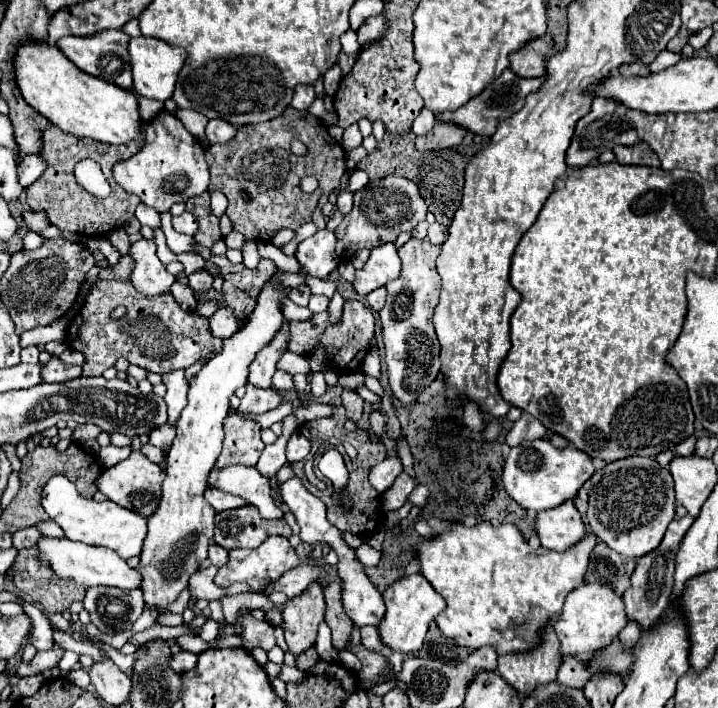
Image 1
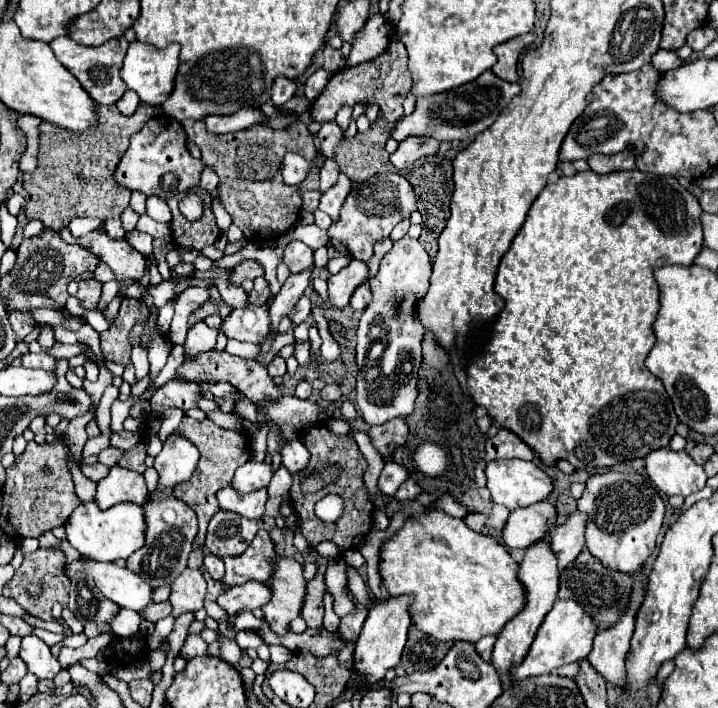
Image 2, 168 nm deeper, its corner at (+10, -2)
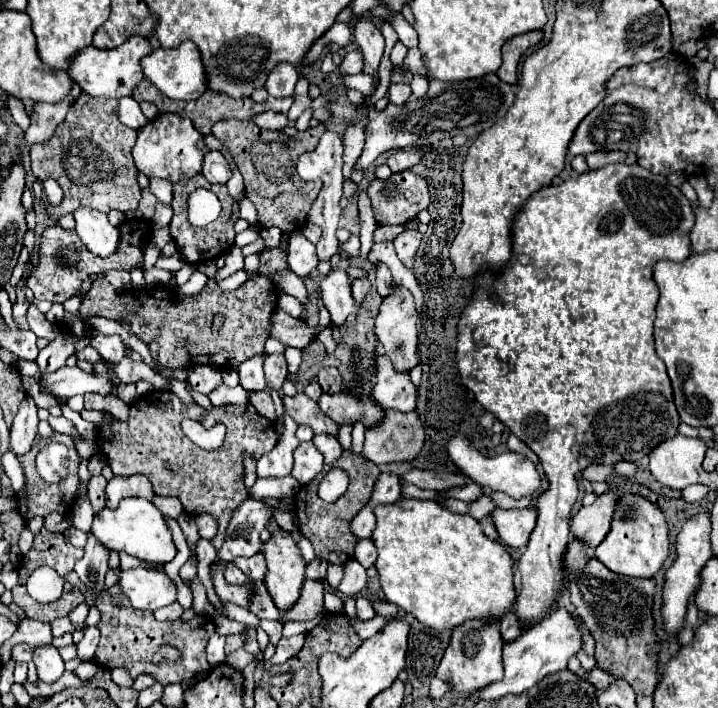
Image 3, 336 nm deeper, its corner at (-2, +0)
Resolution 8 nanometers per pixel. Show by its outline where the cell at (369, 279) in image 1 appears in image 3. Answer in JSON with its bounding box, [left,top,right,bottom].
[320,269,356,327]

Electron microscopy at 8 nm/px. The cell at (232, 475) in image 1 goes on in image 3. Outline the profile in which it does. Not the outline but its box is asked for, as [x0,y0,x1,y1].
[258,413,298,479]

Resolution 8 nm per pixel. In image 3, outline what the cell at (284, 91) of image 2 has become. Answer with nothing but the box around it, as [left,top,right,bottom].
[266,63,298,97]

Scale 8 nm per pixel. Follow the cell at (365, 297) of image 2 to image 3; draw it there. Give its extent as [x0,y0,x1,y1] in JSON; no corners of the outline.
[352,279,372,305]

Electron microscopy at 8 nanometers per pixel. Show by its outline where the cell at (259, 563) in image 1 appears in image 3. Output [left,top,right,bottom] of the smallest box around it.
[234,553,266,581]

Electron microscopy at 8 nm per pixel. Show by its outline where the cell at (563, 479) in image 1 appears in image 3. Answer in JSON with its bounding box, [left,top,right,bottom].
[448,435,542,499]

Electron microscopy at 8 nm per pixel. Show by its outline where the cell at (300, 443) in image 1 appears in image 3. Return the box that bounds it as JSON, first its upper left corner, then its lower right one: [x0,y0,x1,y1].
[292,441,324,485]

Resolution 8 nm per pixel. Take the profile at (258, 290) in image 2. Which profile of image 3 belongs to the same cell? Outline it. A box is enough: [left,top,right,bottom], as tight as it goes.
[80,275,276,367]

